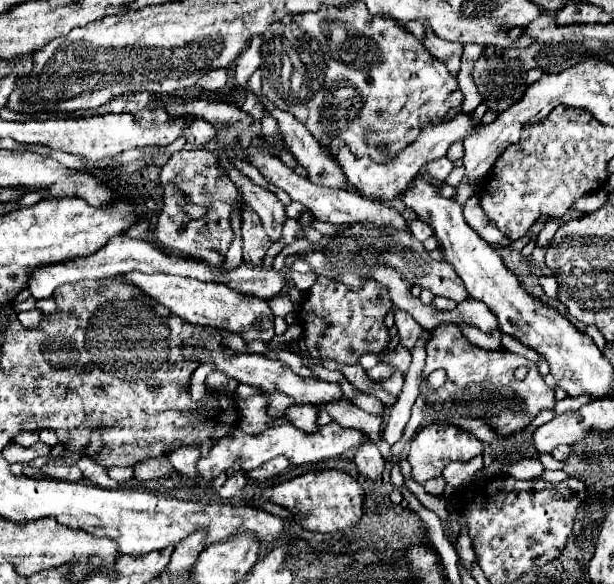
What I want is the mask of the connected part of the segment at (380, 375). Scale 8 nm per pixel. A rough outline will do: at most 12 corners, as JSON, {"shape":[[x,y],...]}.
{"shape":[[379,363],[365,371],[373,381],[385,381],[395,369],[391,365]]}

